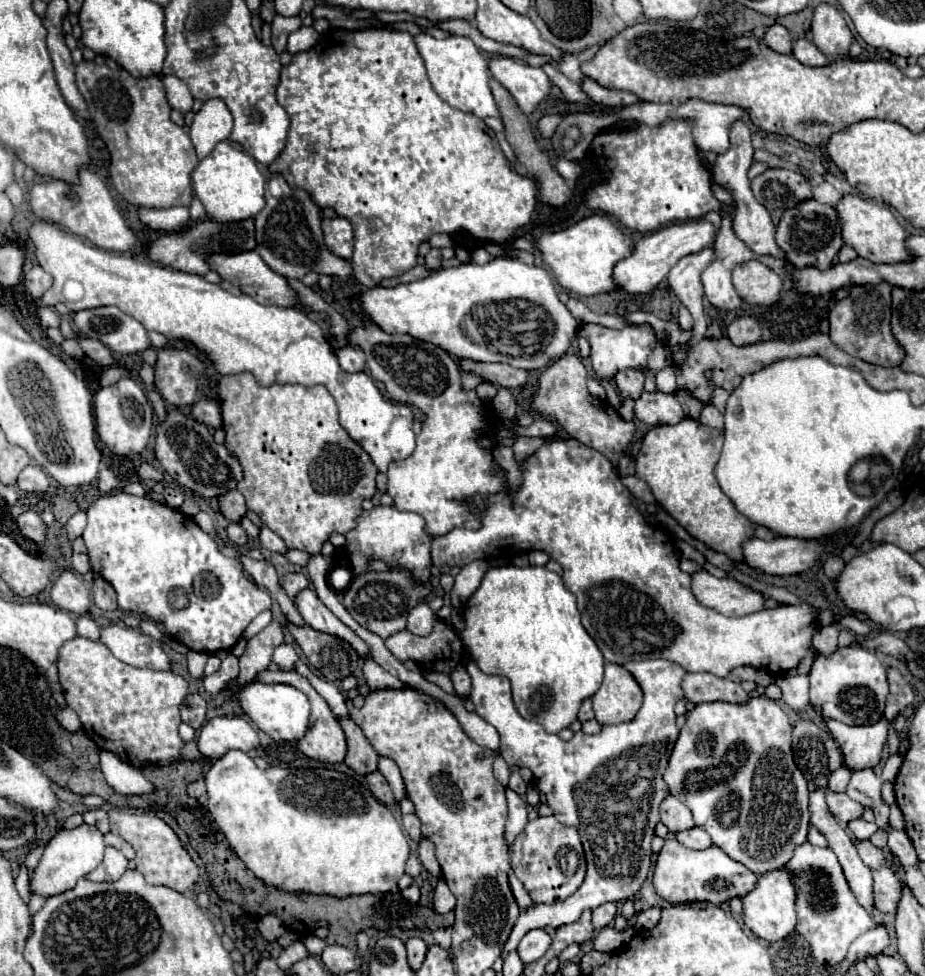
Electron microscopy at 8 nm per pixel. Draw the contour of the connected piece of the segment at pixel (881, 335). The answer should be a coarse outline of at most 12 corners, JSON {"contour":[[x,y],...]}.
{"contour":[[852,286],[830,310],[832,342],[864,362],[900,366],[892,286]]}

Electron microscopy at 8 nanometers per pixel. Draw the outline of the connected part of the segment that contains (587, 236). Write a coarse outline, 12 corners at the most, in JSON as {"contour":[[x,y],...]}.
{"contour":[[606,214],[542,234],[542,260],[578,296],[616,292],[632,236]]}

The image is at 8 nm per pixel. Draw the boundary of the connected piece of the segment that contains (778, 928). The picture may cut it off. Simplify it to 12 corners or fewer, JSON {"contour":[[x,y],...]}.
{"contour":[[788,868],[760,876],[742,898],[744,924],[766,942],[796,928]]}

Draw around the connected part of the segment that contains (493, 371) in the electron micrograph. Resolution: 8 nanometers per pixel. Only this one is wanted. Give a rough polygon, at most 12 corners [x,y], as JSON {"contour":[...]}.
{"contour":[[460,360],[494,386],[524,388],[530,376],[508,364]]}

